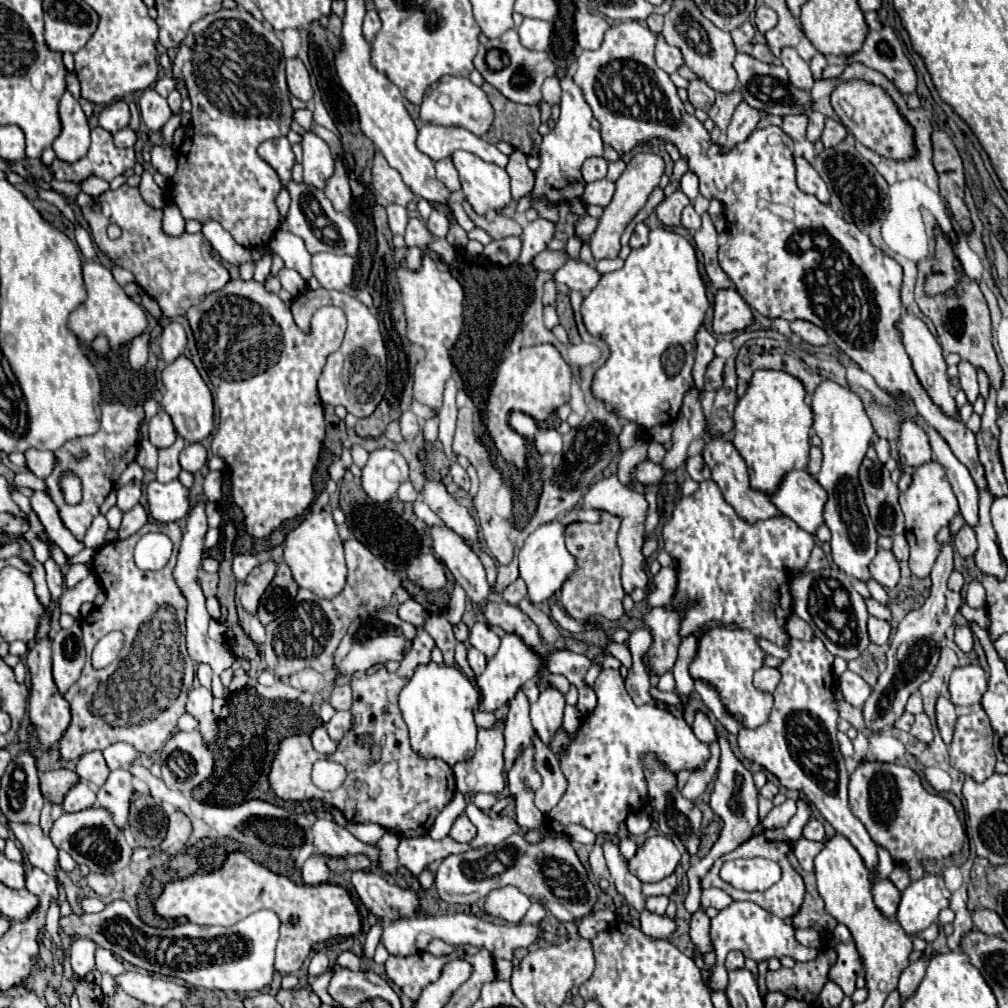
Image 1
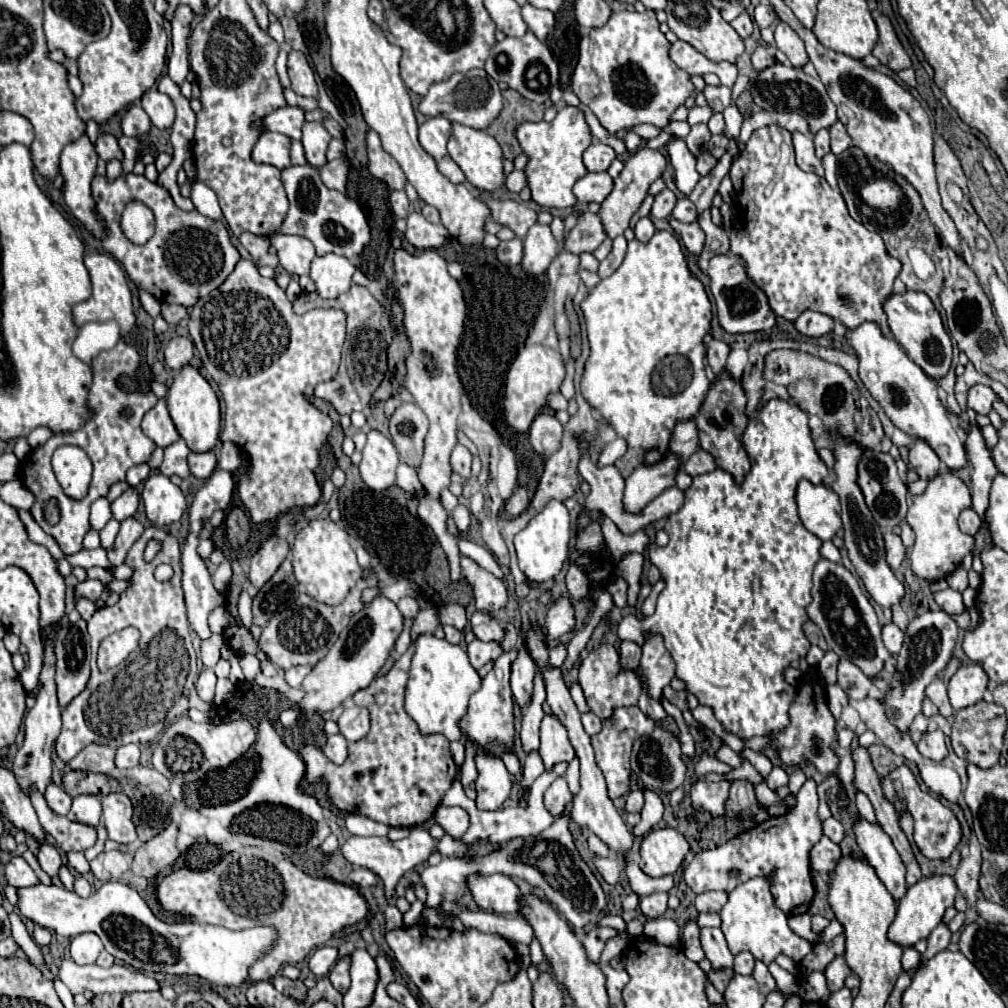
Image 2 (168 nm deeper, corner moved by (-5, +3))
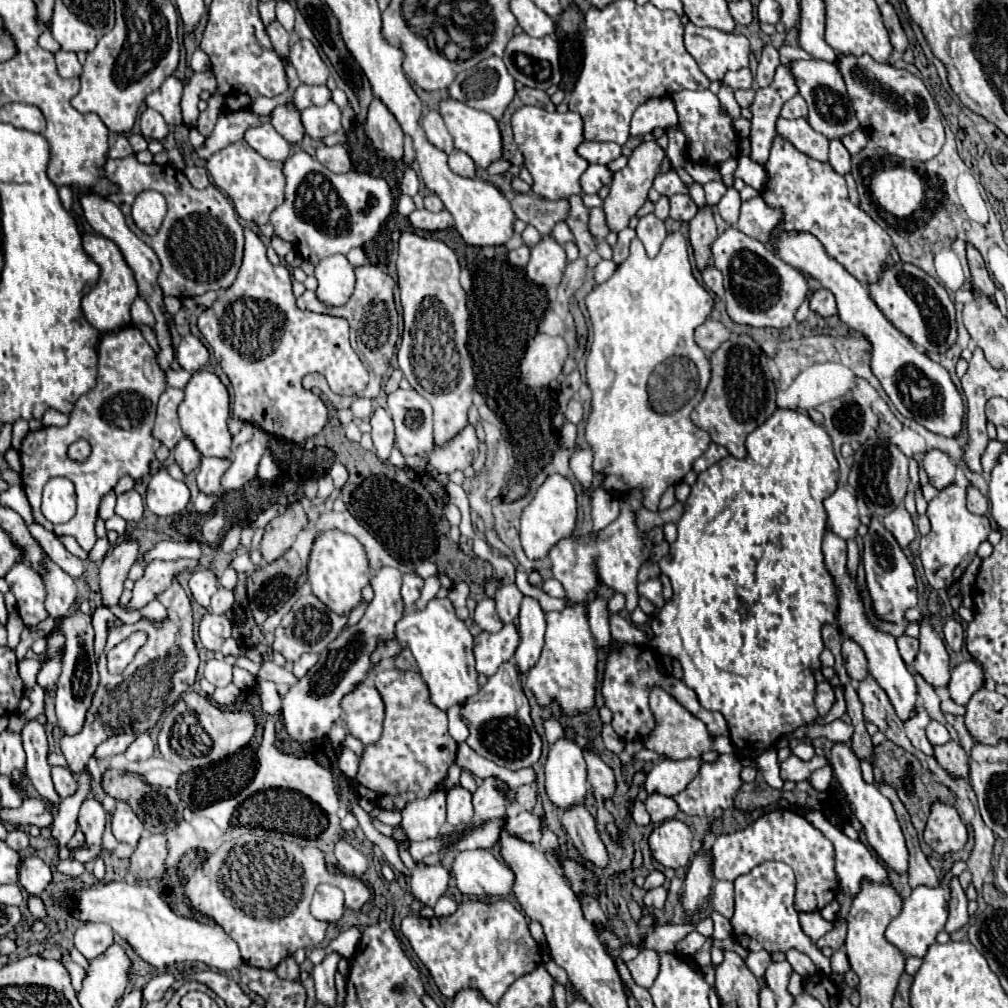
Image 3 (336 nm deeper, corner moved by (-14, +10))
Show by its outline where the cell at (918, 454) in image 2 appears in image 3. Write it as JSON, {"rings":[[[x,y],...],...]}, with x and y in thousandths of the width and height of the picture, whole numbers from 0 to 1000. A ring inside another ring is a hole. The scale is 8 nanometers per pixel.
{"rings":[[[921,446],[917,456],[915,456],[915,462],[923,474],[923,480],[931,486],[938,484],[940,480],[946,478],[946,470],[948,470],[948,462],[944,458],[944,454],[940,450],[937,450],[935,446]]]}

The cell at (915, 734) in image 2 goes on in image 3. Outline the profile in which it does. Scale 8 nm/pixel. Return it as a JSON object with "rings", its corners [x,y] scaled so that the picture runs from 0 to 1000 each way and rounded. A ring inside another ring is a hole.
{"rings":[[[925,714],[925,716],[921,718],[919,730],[921,730],[921,734],[923,734],[925,738],[935,738],[935,736],[940,736],[940,734],[942,734],[942,728],[940,728],[938,720],[933,718],[933,716],[929,716],[929,714]]]}

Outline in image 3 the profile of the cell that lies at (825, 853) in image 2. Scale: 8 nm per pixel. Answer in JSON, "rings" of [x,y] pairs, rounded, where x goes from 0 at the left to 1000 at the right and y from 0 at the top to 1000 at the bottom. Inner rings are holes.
{"rings":[[[802,800],[792,802],[792,806],[827,837],[829,869],[831,869],[831,875],[837,881],[841,881],[843,891],[851,887],[855,871],[861,871],[865,875],[881,875],[877,859],[853,833],[843,833],[835,823],[823,817],[823,813],[808,802],[802,802]]]}

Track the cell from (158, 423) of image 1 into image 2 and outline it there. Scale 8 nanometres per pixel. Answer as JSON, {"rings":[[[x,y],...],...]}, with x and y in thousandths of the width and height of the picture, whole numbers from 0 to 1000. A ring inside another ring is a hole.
{"rings":[[[158,396],[156,402],[142,414],[140,426],[150,438],[154,438],[156,443],[162,443],[162,445],[178,436],[178,430],[168,414],[164,396]]]}

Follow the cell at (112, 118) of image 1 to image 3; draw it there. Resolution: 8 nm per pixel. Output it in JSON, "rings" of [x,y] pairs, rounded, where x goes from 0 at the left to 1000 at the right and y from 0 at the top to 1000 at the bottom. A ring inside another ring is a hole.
{"rings":[[[145,107],[141,111],[141,115],[139,115],[139,129],[141,129],[141,135],[145,139],[161,139],[167,133],[167,125],[165,125],[163,117],[151,107]]]}

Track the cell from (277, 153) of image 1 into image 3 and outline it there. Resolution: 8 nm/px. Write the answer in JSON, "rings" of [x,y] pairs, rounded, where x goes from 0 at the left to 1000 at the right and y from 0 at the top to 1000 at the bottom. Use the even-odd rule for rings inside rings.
{"rings":[[[260,123],[260,125],[248,127],[244,131],[242,139],[258,155],[262,155],[266,159],[278,159],[278,161],[282,161],[288,155],[288,143],[268,123]]]}

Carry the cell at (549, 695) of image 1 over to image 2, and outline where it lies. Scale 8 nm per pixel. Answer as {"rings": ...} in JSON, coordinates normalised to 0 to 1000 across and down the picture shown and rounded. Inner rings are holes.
{"rings":[[[541,709],[537,715],[537,741],[535,749],[541,757],[541,763],[549,763],[553,757],[564,757],[570,747],[563,731],[563,723],[555,717],[551,709]]]}

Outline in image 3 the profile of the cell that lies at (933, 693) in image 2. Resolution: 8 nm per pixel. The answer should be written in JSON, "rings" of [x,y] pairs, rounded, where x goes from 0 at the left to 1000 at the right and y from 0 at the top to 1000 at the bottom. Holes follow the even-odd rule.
{"rings":[[[915,615],[913,623],[913,645],[907,655],[907,665],[929,685],[938,683],[942,677],[942,659],[940,647],[935,633],[927,627],[921,615]]]}

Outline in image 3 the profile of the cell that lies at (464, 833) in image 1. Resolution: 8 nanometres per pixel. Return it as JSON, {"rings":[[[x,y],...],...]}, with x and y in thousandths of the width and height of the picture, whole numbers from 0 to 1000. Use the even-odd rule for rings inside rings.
{"rings":[[[450,780],[442,786],[442,796],[444,796],[444,817],[446,819],[462,819],[468,810],[468,788],[460,784],[458,780]]]}

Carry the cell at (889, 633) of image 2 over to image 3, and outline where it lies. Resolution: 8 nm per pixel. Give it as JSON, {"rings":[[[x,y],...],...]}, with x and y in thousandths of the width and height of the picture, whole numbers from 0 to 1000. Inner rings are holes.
{"rings":[[[895,629],[891,635],[891,643],[893,643],[893,649],[895,649],[895,655],[899,659],[905,659],[907,657],[907,651],[911,647],[911,633],[905,633],[901,629]]]}

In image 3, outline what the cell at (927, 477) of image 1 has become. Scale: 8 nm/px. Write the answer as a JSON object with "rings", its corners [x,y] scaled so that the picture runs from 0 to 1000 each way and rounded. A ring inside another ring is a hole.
{"rings":[[[942,480],[931,488],[927,496],[921,498],[919,512],[923,514],[925,526],[913,536],[913,556],[917,562],[917,569],[925,583],[942,583],[952,575],[956,565],[962,562],[968,552],[970,542],[982,530],[982,518],[978,512],[966,512],[958,506],[958,484],[950,480]]]}

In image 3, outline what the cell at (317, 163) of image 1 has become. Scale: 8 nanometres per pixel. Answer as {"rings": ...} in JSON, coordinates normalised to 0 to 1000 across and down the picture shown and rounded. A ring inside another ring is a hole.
{"rings":[[[329,99],[321,105],[308,105],[300,111],[300,123],[304,127],[304,133],[312,141],[317,141],[319,137],[323,137],[339,127],[337,125],[337,109]]]}

